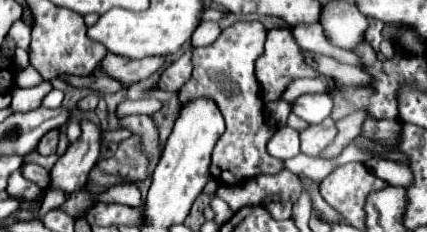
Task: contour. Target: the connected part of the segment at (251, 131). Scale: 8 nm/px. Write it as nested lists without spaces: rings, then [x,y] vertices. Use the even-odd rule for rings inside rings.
[[[236,22],[234,26],[226,28],[216,44],[208,48],[194,48],[192,50],[192,76],[180,88],[178,100],[180,104],[188,104],[196,98],[210,98],[220,108],[226,130],[216,142],[212,152],[210,166],[214,172],[232,172],[234,176],[218,176],[212,178],[224,186],[236,186],[244,180],[250,180],[260,174],[278,174],[284,170],[284,160],[272,158],[266,152],[266,144],[276,132],[264,122],[264,102],[260,98],[258,80],[254,74],[254,64],[264,52],[266,42],[266,28],[260,22]]]

